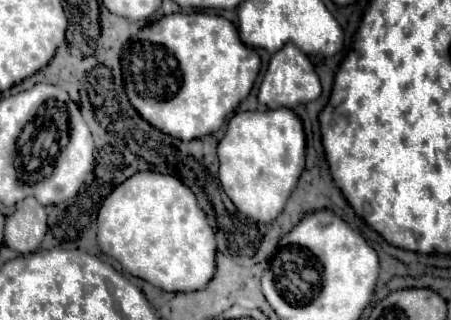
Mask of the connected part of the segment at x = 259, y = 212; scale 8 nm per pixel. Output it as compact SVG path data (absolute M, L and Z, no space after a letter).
M291 109L237 113L217 147L219 181L239 213L253 221L271 223L285 207L305 169L305 133L301 119Z

